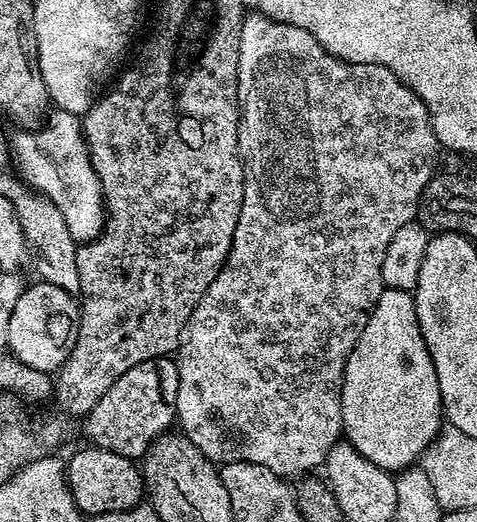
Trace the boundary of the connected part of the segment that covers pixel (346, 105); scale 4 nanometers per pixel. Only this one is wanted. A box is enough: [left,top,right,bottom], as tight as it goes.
[176,17,440,477]

